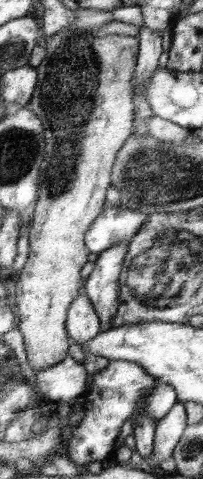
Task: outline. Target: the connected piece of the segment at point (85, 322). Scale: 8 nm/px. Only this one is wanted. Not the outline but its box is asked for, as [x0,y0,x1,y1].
[68,290,102,346]

